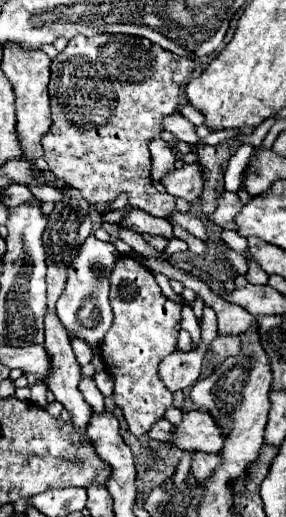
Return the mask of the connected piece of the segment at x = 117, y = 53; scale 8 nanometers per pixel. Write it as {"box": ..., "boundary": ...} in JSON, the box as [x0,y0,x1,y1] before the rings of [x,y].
{"box":[42,34,194,220],"boundary":[[[98,34],[94,38],[74,36],[68,46],[52,60],[50,104],[52,126],[42,136],[44,160],[50,172],[64,184],[82,192],[90,204],[114,202],[120,194],[128,196],[128,206],[140,208],[152,216],[170,220],[176,210],[176,198],[160,194],[150,178],[148,142],[160,134],[160,120],[178,110],[180,86],[194,72],[194,60],[176,56],[146,38],[126,34]]]}

